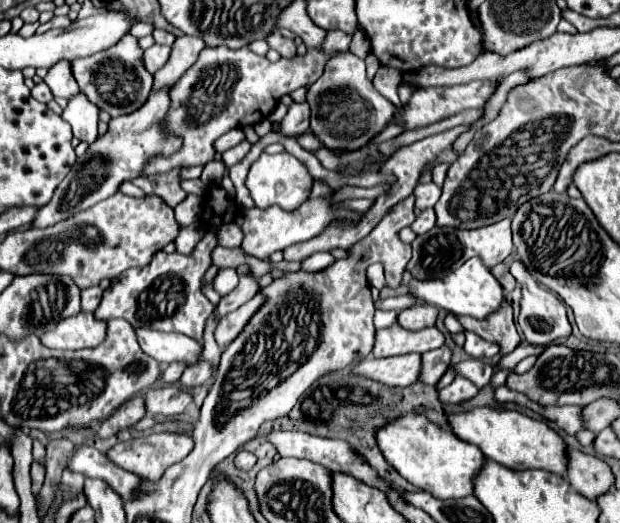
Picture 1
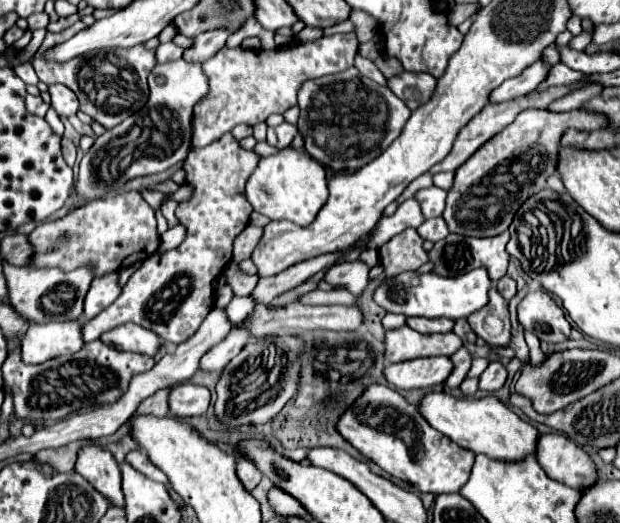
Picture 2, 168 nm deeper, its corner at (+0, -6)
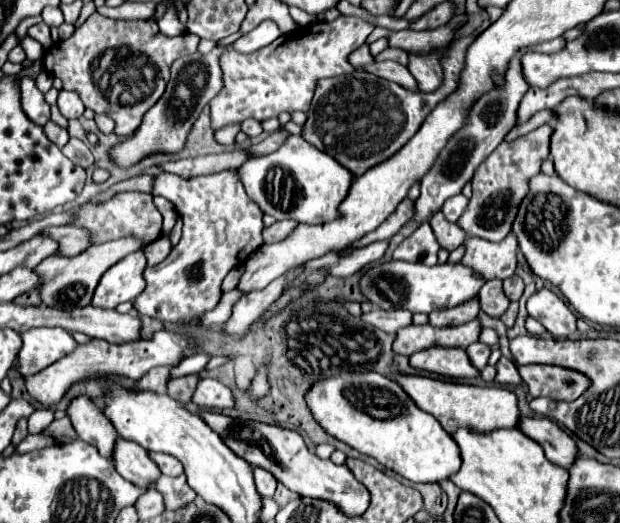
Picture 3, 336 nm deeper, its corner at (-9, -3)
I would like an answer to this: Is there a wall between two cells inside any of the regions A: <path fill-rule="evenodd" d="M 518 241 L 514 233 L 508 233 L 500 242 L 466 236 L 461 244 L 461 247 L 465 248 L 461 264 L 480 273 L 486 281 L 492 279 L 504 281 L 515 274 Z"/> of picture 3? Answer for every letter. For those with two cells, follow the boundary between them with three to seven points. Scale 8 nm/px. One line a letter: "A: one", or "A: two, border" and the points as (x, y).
A: one

